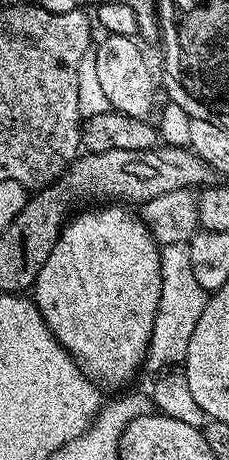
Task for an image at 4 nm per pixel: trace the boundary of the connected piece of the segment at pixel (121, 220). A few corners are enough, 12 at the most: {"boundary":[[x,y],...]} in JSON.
{"boundary":[[137,211],[62,229],[38,275],[52,334],[99,385],[146,363],[160,245]]}

